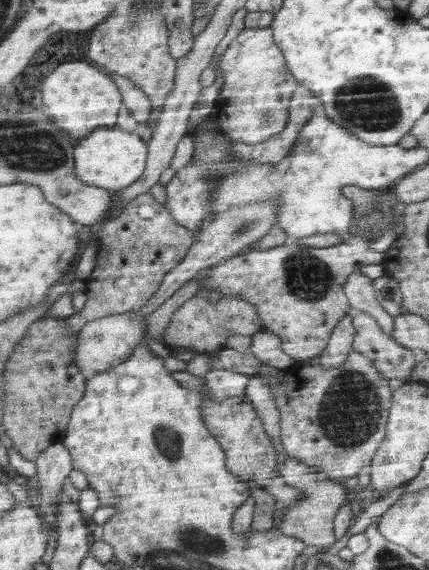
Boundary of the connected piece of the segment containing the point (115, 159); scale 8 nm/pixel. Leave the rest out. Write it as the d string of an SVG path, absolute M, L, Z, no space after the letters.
M102 127L92 131L88 139L76 149L76 172L78 178L89 186L102 187L106 190L124 189L140 179L146 169L146 153L148 145L133 132L124 131L120 127Z

